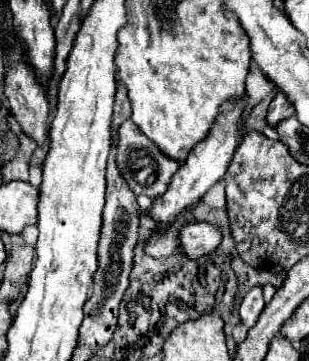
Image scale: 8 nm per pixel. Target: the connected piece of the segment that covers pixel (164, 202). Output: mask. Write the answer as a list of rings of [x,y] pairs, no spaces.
[[[244,94],[240,100],[226,100],[220,106],[218,112],[218,120],[214,120],[214,126],[210,130],[210,136],[200,140],[192,152],[188,154],[186,162],[180,166],[180,170],[172,176],[172,184],[168,186],[168,190],[158,196],[150,208],[150,218],[154,218],[158,222],[158,230],[168,228],[170,222],[174,220],[176,214],[180,214],[184,208],[192,206],[194,202],[198,202],[210,186],[214,186],[218,180],[222,180],[222,176],[228,170],[228,164],[232,162],[234,150],[238,148],[238,138],[240,138],[240,120],[244,114],[244,108],[248,104],[248,96]]]

